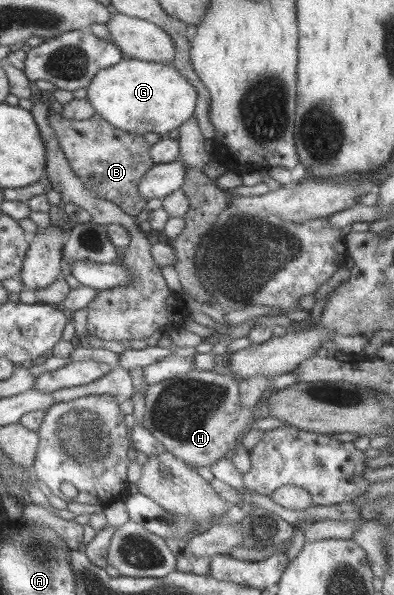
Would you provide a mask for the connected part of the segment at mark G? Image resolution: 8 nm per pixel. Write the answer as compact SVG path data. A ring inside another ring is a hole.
M126 57L119 64L111 68L100 70L92 83L86 88L87 98L95 111L107 119L118 129L146 135L157 133L164 136L168 131L174 131L187 122L195 113L198 101L198 90L180 73L174 63L156 63L155 61L142 61Z

